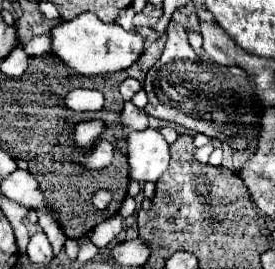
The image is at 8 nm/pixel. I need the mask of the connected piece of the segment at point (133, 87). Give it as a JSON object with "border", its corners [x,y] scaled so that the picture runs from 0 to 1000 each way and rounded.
{"border":[[[462,290],[433,323],[451,375],[473,375],[484,357],[516,331],[516,316],[487,290]]]}

